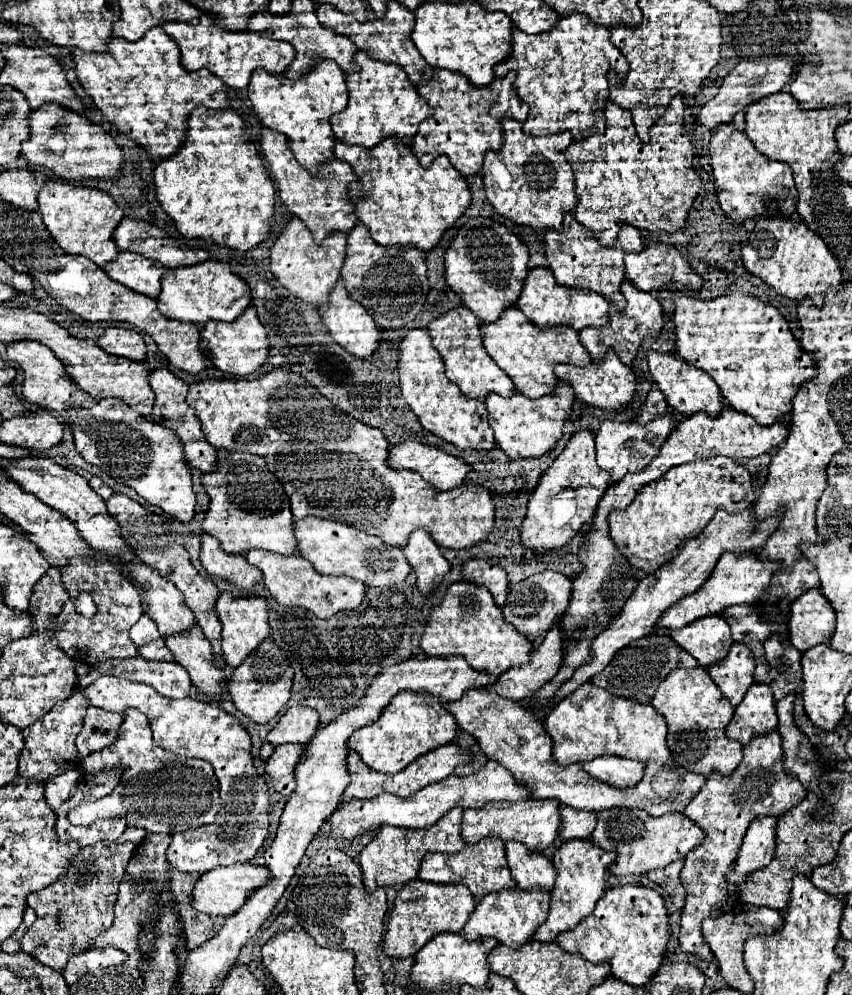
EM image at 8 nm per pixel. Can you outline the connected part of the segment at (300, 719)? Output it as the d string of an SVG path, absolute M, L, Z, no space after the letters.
M292 705L278 719L274 729L266 735L260 749L260 759L266 761L272 755L272 751L282 743L306 745L310 737L316 733L316 729L318 729L318 713L306 705Z

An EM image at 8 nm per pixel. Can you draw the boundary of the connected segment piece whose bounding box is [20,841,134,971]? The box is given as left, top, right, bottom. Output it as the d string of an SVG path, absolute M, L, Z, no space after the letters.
M102 841L92 847L84 847L74 865L68 867L68 875L54 885L34 891L26 897L26 903L36 911L36 923L20 939L22 951L34 955L40 963L62 971L72 955L84 953L90 941L114 921L114 903L118 899L118 887L132 859L134 843L110 843Z

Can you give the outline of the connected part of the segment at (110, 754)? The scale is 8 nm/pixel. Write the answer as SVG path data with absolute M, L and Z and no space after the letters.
M126 709L122 717L124 721L114 745L92 753L82 761L82 771L88 775L102 769L122 769L120 783L110 795L98 801L82 801L70 811L68 821L72 825L92 825L98 819L124 817L128 827L140 827L150 833L160 833L164 825L192 827L212 823L220 809L218 781L212 765L202 759L186 759L154 745L148 717L138 709Z

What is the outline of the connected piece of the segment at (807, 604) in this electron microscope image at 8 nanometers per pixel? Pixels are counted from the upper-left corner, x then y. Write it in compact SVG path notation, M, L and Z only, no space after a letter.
M810 589L790 605L790 625L788 627L790 627L790 643L800 653L804 653L806 649L812 649L818 643L826 643L830 639L836 627L836 615L834 615L832 605L826 601L826 597L818 589Z

